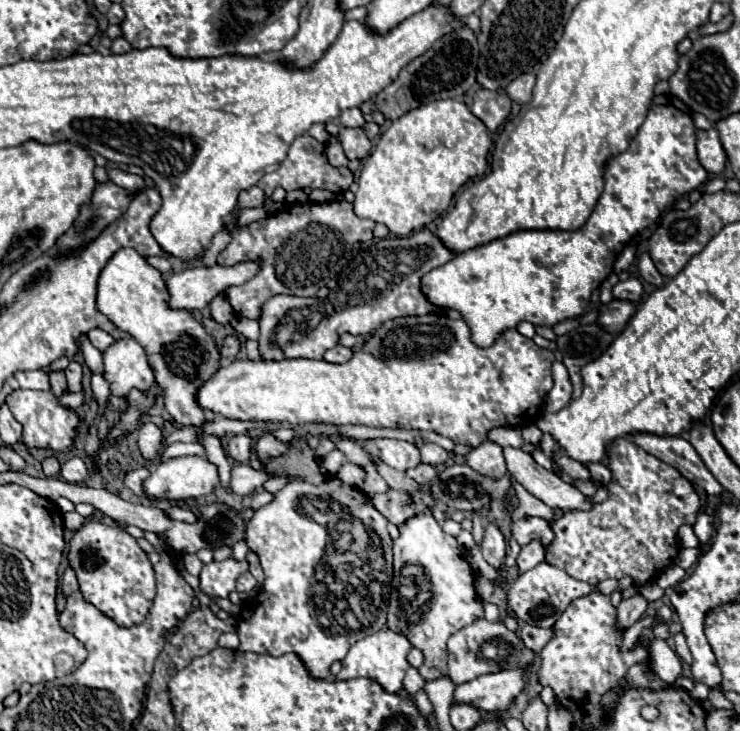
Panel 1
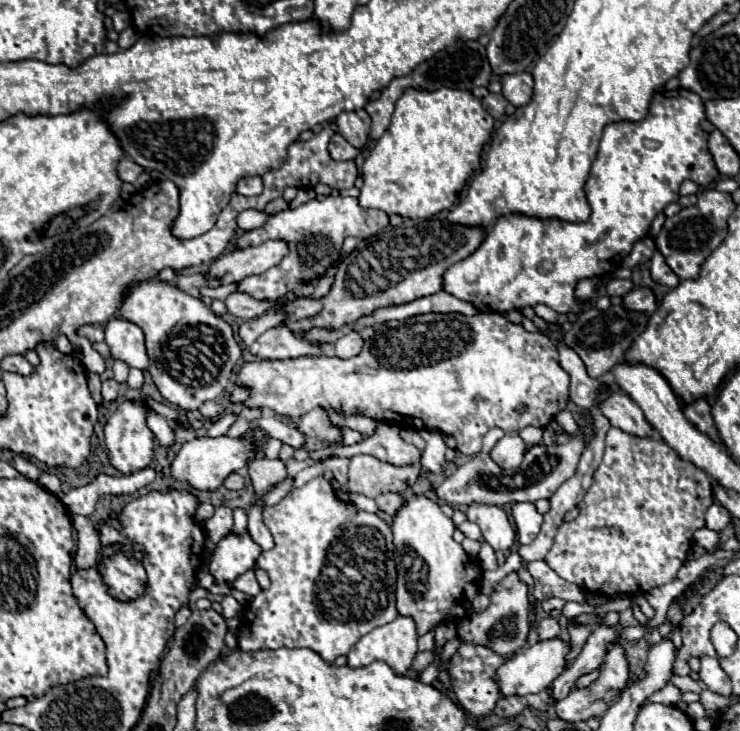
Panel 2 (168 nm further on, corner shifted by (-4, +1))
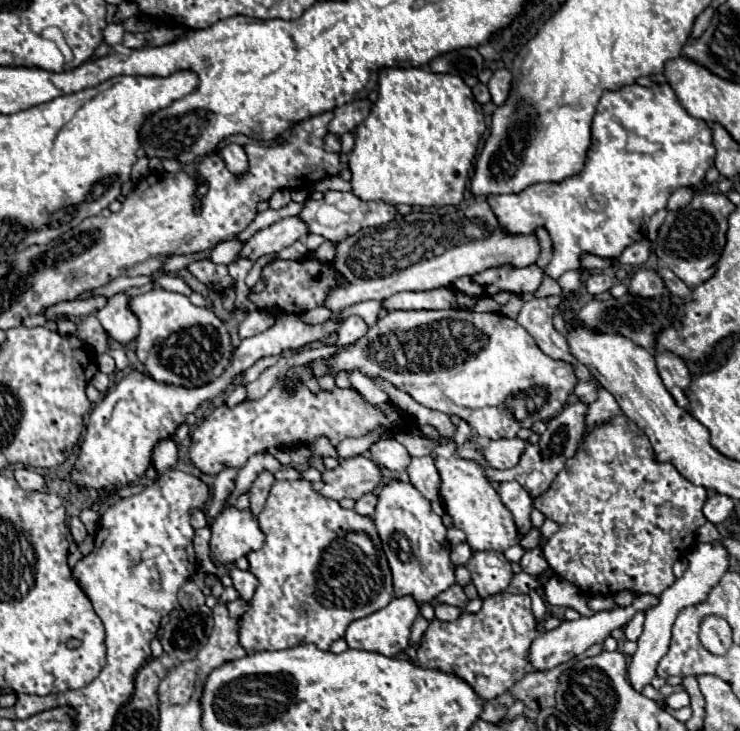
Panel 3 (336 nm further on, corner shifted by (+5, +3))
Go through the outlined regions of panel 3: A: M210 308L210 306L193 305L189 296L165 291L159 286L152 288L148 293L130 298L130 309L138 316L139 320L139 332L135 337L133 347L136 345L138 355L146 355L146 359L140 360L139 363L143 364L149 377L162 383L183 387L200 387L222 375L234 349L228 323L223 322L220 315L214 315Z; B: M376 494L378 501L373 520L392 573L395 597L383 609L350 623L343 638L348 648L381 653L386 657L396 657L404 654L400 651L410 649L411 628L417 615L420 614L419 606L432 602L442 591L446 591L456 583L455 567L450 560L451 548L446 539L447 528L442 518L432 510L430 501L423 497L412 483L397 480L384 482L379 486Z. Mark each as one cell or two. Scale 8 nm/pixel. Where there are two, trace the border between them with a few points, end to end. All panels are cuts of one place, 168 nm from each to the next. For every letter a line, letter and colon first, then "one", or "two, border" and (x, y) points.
A: one
B: two, border (395, 596), (409, 594), (419, 605)

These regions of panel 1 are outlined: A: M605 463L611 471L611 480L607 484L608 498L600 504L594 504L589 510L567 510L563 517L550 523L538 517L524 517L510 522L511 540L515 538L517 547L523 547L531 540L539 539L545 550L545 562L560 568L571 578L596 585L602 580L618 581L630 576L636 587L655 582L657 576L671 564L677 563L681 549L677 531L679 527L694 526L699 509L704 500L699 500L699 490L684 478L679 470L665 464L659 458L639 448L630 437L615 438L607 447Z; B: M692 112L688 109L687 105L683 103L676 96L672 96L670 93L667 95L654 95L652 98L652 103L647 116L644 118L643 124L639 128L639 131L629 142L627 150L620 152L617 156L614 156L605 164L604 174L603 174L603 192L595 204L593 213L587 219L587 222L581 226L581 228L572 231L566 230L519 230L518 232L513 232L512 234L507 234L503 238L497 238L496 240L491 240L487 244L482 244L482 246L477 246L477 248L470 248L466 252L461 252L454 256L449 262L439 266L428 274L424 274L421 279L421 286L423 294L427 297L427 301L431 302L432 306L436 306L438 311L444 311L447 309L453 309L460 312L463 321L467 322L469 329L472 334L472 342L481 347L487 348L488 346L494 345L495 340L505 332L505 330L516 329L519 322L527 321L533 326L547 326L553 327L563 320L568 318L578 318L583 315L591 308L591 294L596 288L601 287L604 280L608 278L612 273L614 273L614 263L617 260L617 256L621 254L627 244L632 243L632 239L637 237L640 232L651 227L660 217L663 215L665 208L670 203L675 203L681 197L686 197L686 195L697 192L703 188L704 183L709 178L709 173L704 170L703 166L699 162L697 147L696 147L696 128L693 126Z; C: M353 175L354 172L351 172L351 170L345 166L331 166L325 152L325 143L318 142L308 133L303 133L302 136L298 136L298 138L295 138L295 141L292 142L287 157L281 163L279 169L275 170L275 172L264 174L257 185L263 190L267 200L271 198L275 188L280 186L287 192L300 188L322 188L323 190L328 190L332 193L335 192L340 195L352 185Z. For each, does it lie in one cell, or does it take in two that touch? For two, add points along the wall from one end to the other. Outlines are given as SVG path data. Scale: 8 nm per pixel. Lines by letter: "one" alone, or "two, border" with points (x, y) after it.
A: two, border (550, 523), (552, 537), (546, 549)
B: one
C: one

